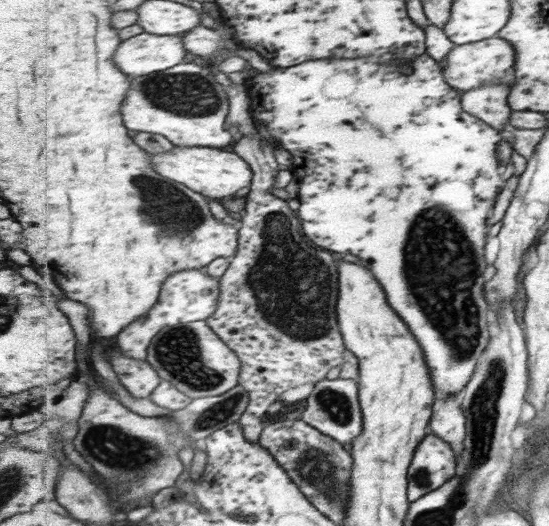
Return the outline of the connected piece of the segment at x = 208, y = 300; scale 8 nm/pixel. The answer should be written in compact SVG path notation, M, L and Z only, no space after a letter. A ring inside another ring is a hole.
M194 269L184 272L174 272L168 280L164 280L158 302L152 306L152 310L144 316L140 316L117 336L116 343L128 356L138 360L147 360L150 344L162 328L170 325L195 323L208 320L221 303L221 284L219 278L206 274L206 269Z

